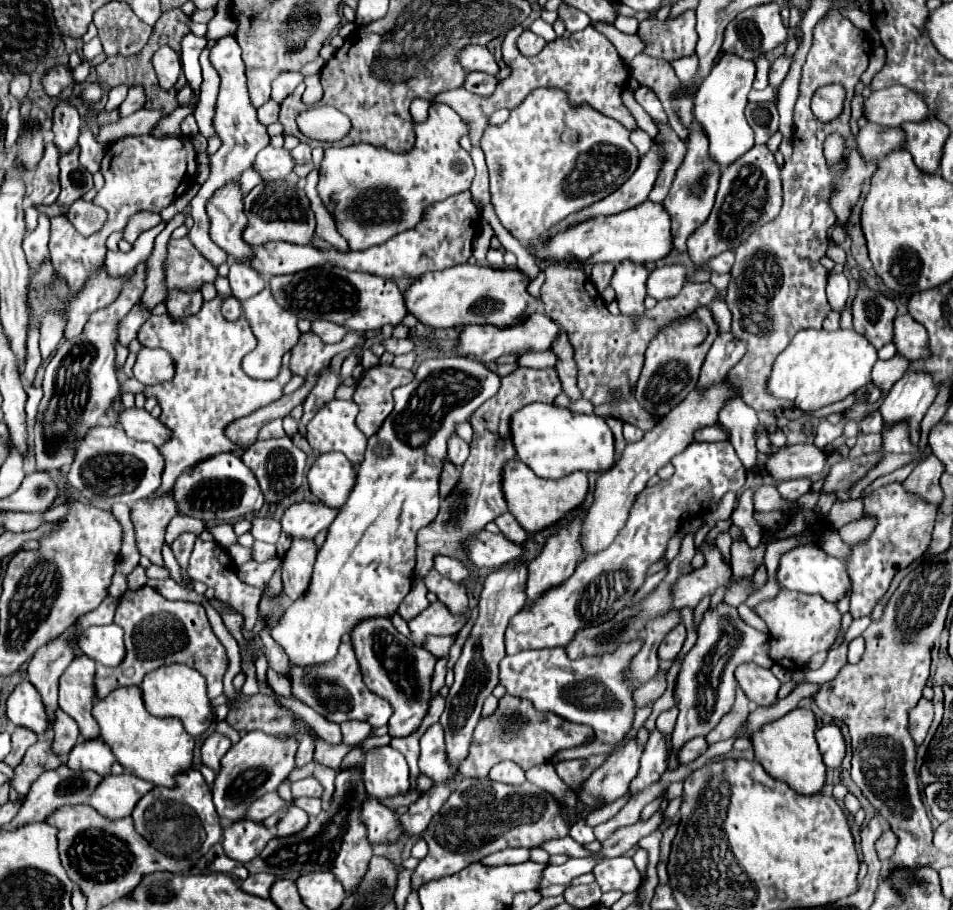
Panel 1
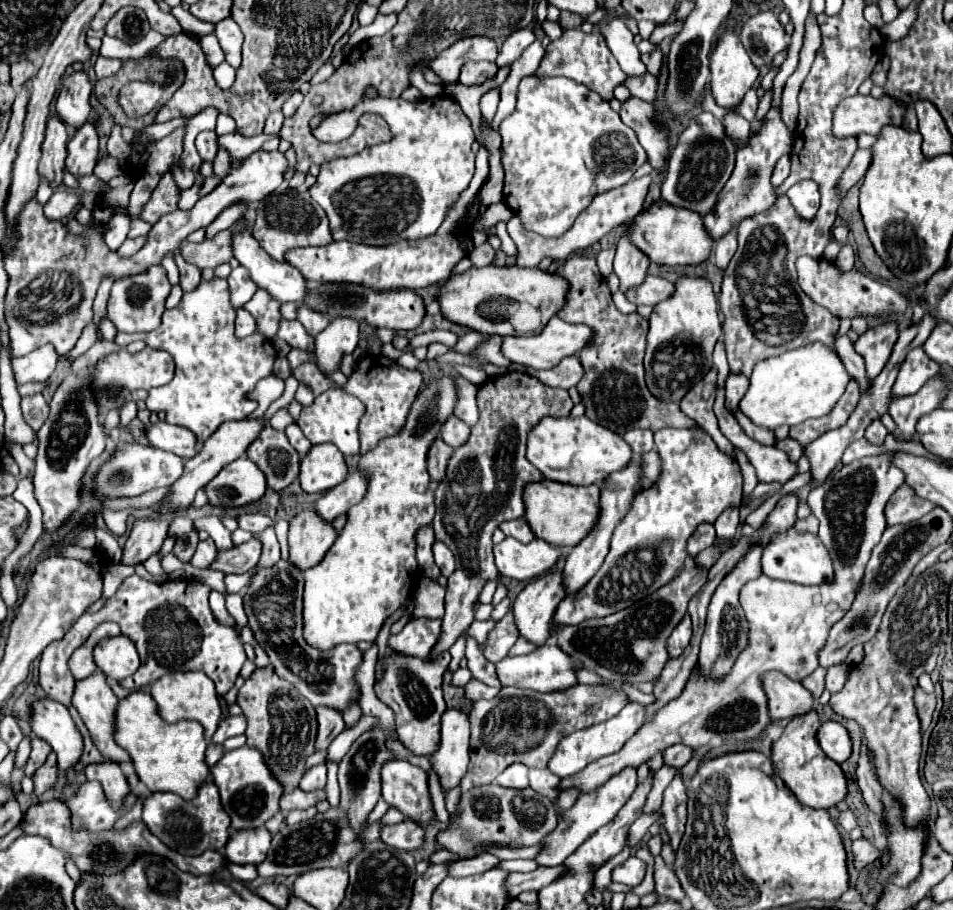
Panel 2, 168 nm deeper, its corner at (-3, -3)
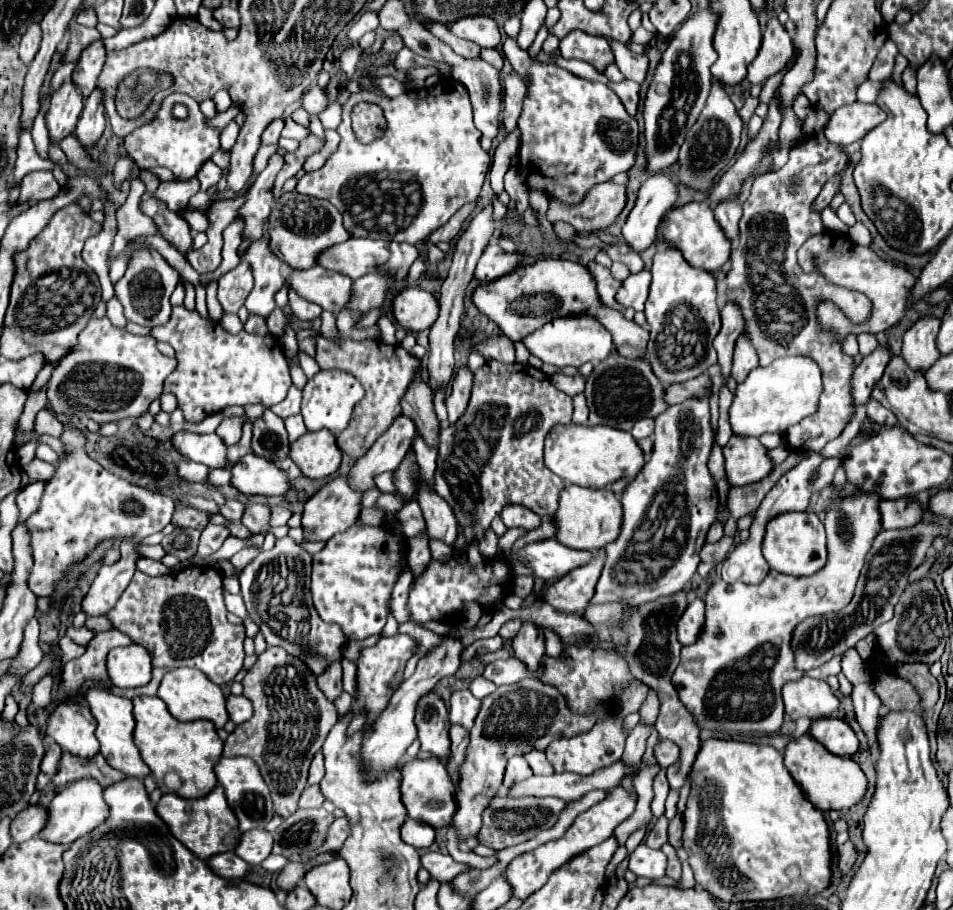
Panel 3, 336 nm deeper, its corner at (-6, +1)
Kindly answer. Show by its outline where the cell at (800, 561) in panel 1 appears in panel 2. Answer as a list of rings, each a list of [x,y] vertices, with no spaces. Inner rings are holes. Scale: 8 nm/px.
[[[786,528],[786,532],[774,534],[774,538],[764,546],[762,572],[770,578],[798,584],[822,584],[834,576],[832,560],[828,556],[828,550],[822,546],[820,538],[810,532],[798,532],[794,528]]]

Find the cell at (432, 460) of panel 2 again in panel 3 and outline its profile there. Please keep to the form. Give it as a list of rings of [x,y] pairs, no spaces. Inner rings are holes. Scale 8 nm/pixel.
[[[417,374],[405,398],[401,400],[401,408],[403,408],[403,414],[413,418],[417,432],[425,440],[425,444],[431,448],[439,448],[441,422],[433,408],[433,390],[423,382],[421,374]]]

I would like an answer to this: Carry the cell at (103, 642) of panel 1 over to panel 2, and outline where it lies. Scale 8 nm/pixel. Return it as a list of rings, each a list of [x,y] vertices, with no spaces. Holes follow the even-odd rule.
[[[122,634],[104,638],[94,650],[94,662],[108,678],[114,678],[116,682],[122,682],[134,674],[140,666],[134,642]]]

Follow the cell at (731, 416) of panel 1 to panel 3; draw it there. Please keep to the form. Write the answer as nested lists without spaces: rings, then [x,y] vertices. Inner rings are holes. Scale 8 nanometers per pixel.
[[[741,336],[735,344],[735,356],[733,356],[733,368],[731,368],[731,376],[735,378],[737,384],[741,384],[747,374],[757,368],[759,362],[757,362],[757,354],[753,350],[753,346],[749,344],[749,340],[745,336]]]

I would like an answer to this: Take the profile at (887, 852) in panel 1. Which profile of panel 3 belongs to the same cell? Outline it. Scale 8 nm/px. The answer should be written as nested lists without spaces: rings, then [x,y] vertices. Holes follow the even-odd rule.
[[[849,840],[849,842],[845,842],[845,844],[841,844],[841,846],[837,848],[837,856],[839,856],[839,870],[841,870],[843,874],[847,874],[847,872],[853,868],[853,864],[857,862],[857,858],[859,858],[859,850],[857,850],[855,844]]]

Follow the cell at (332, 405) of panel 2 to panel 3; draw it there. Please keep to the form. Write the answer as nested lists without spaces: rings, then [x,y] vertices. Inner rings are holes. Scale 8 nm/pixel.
[[[321,370],[315,378],[311,378],[307,382],[307,386],[303,388],[303,404],[301,404],[301,414],[305,418],[305,426],[307,430],[315,432],[321,428],[327,428],[331,434],[339,436],[351,420],[353,408],[355,404],[363,398],[365,390],[363,386],[347,372],[339,372],[339,370]]]

